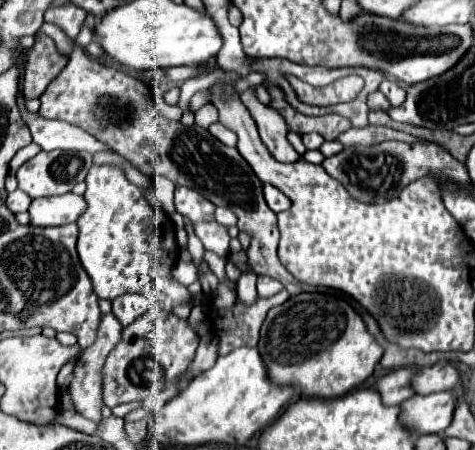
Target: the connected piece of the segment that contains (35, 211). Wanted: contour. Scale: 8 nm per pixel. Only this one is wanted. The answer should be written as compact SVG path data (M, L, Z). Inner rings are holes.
M65 193L57 197L41 197L33 199L29 207L31 221L35 227L57 227L75 223L77 217L85 211L85 199L75 193Z

